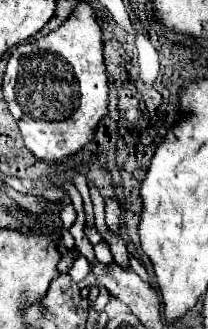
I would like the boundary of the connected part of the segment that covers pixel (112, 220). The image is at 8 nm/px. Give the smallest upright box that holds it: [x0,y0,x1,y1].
[106,198,122,236]

